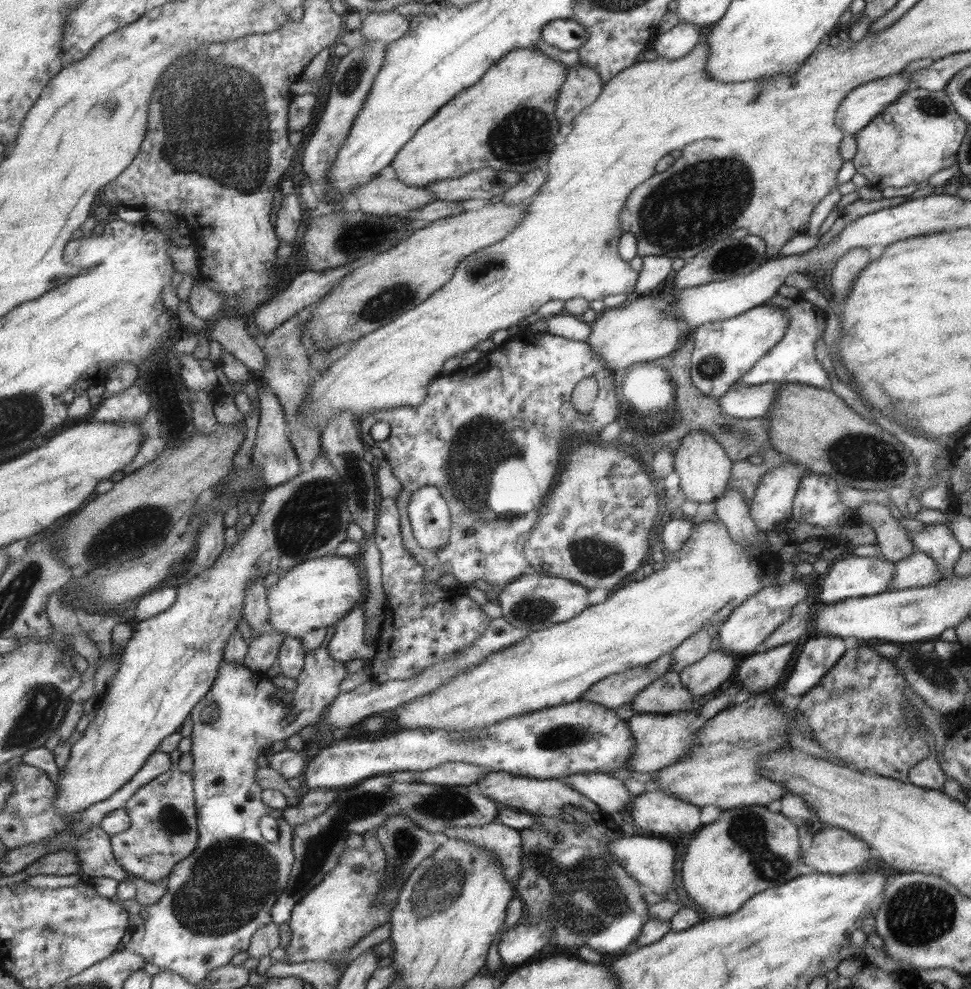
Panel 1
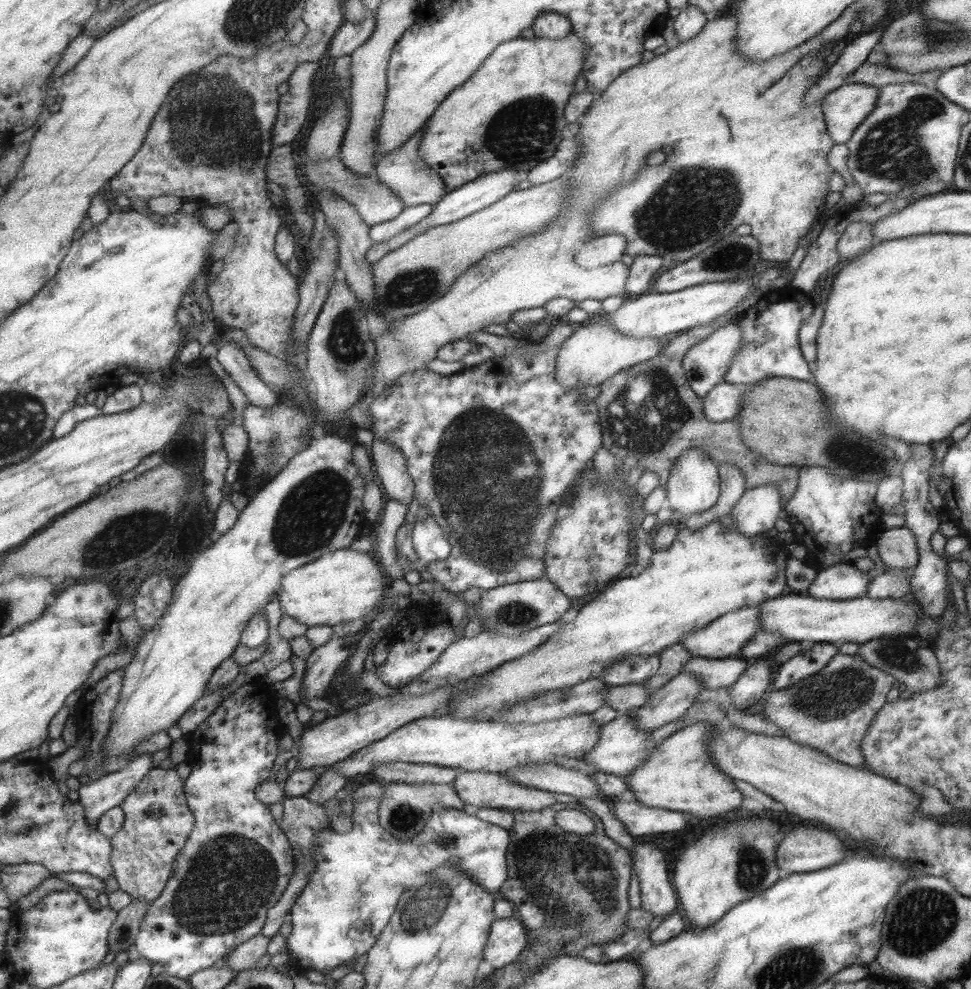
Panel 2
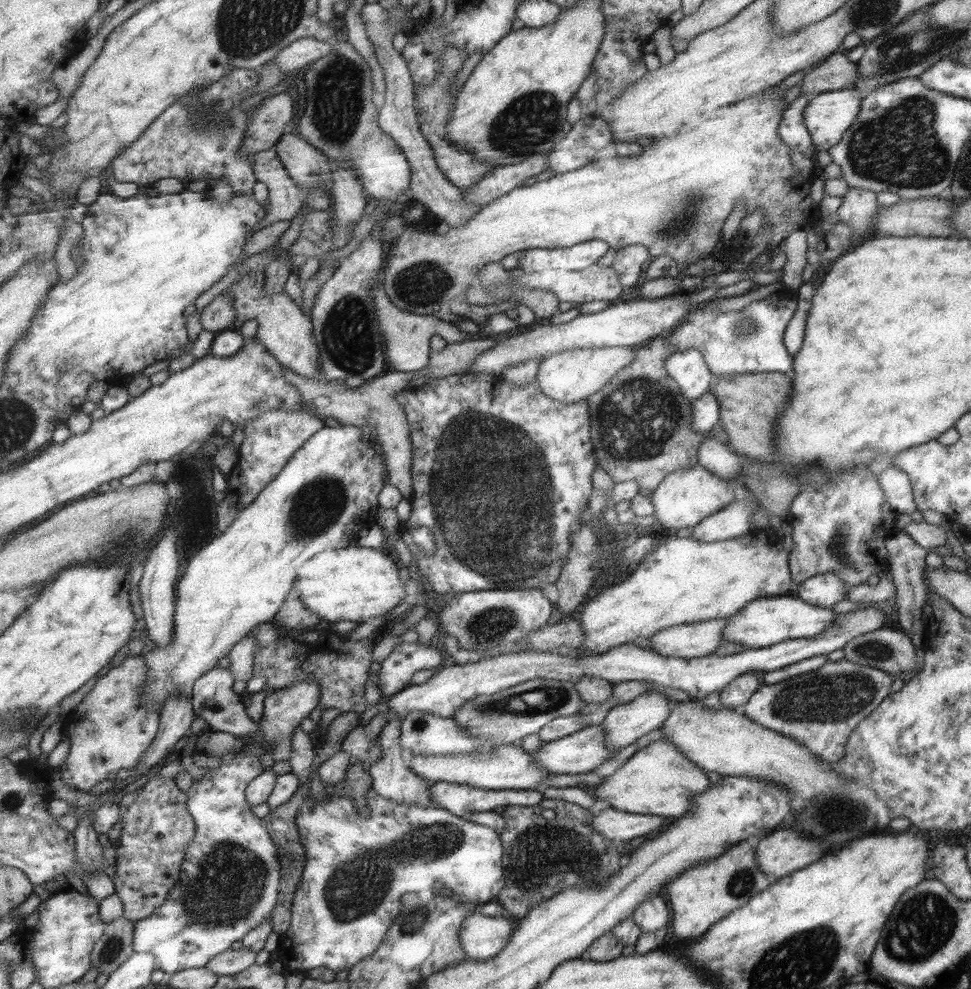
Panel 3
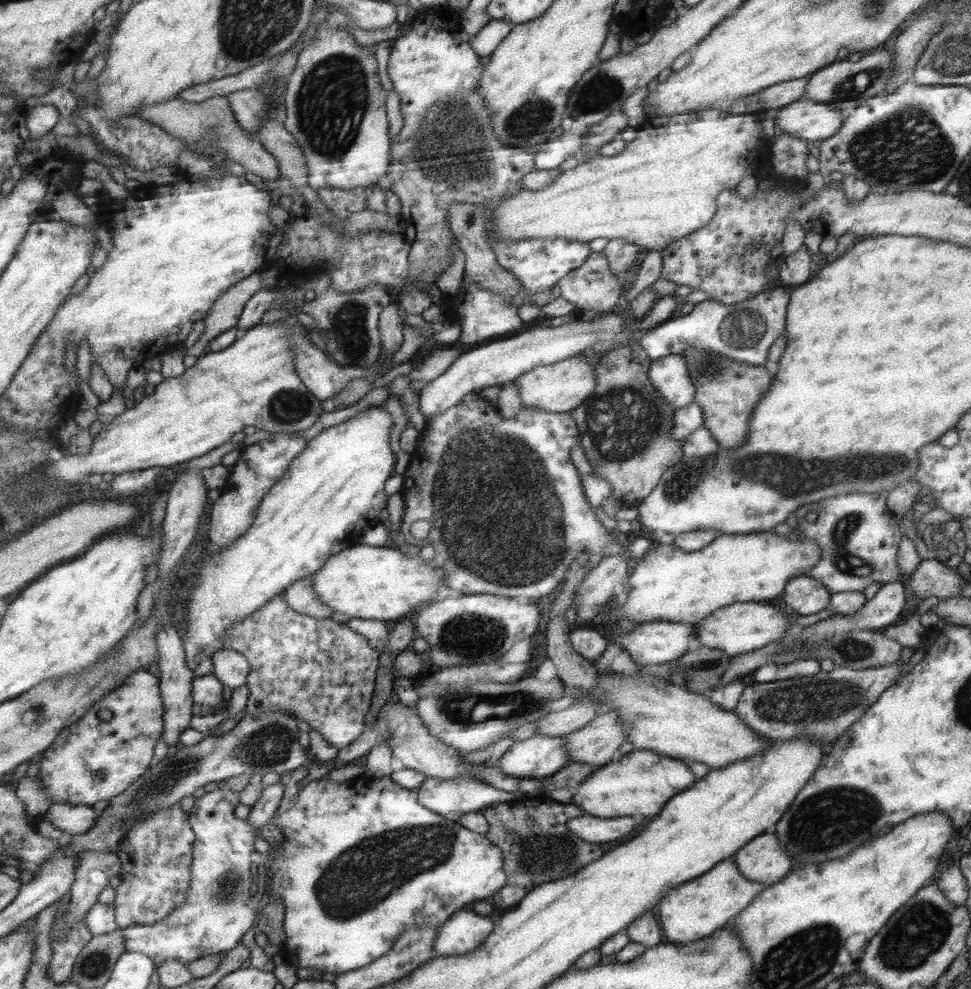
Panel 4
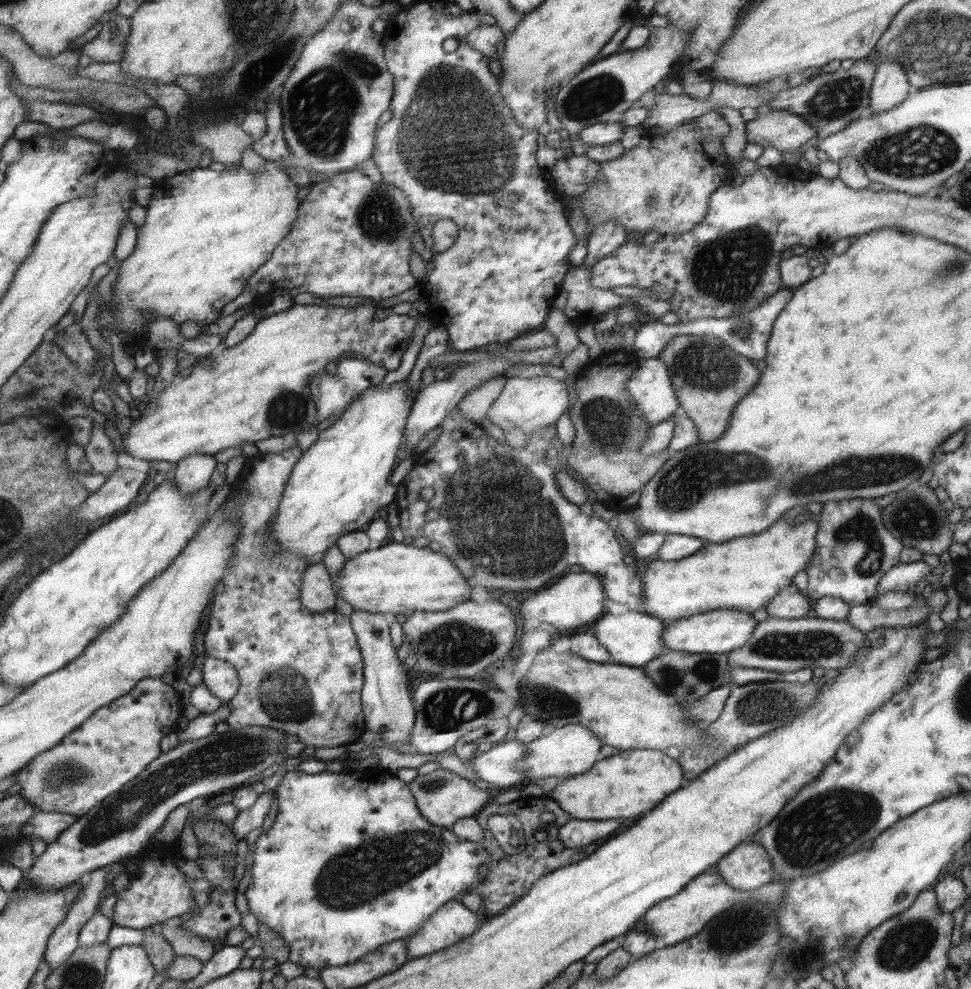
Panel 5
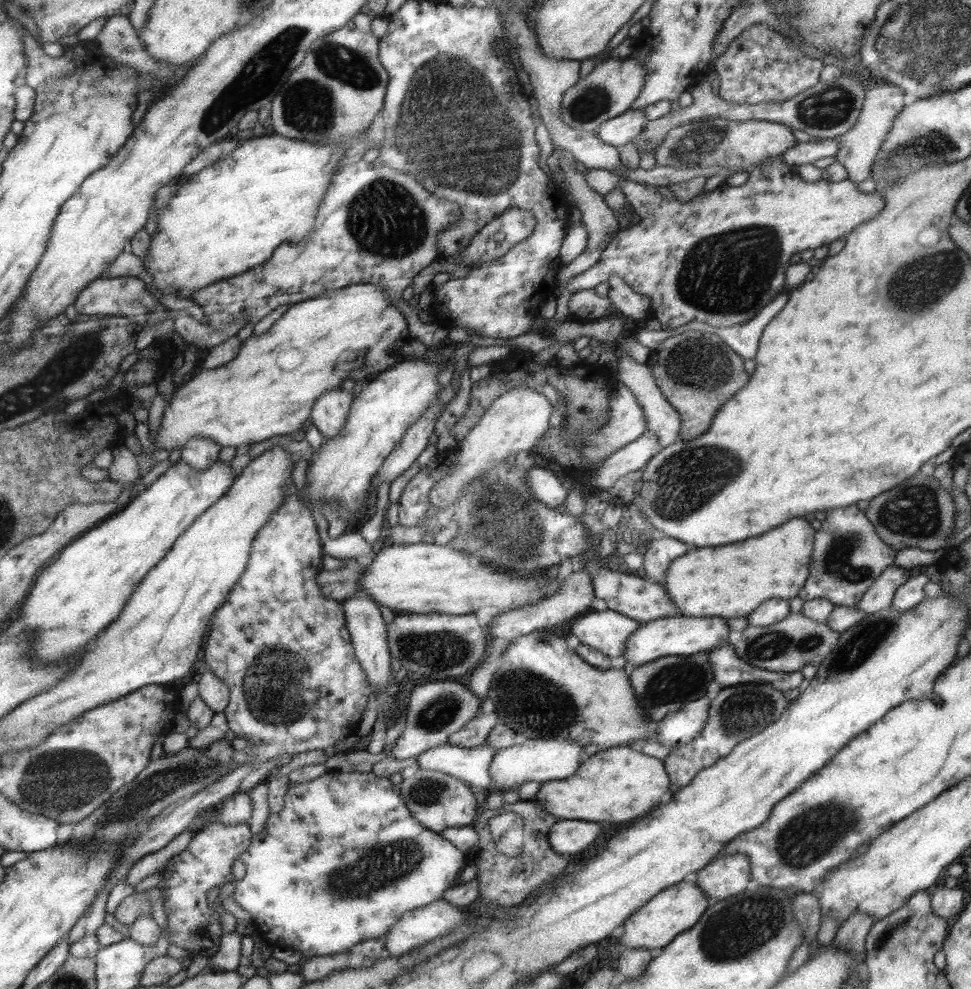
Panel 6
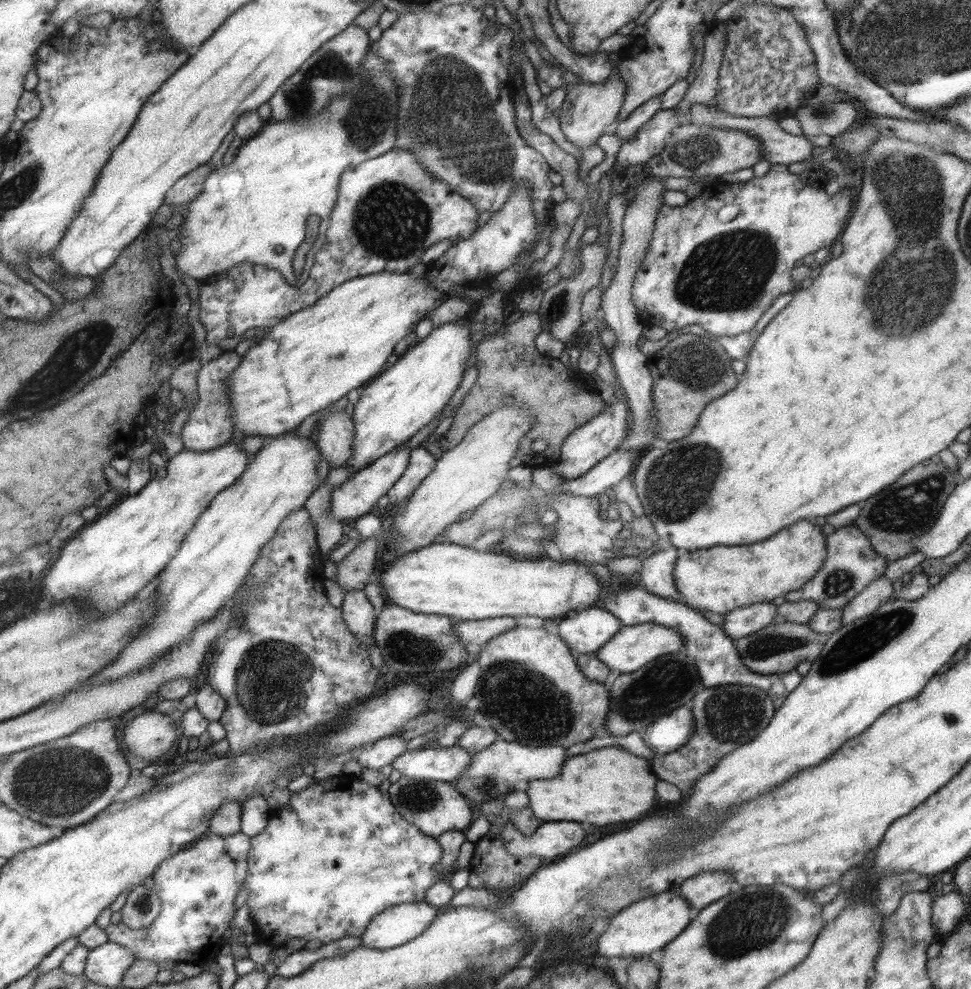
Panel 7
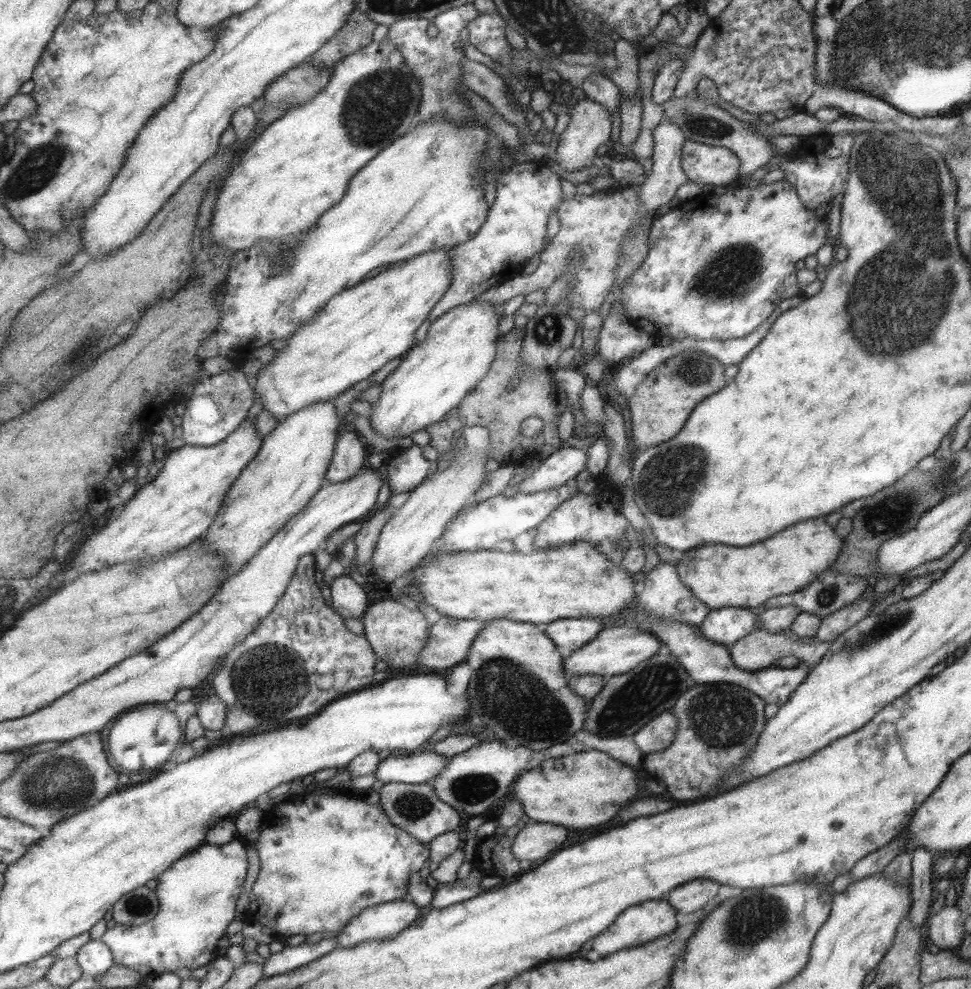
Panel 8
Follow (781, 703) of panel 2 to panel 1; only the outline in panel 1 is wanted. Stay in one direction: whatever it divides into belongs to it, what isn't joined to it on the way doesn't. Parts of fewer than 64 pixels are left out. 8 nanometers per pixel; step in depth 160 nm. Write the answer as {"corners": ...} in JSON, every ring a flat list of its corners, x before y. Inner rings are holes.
{"corners":[[861,645,845,651,815,686,800,695,793,711,804,718,810,728,810,739,834,756,841,765,847,765,853,771,869,771,907,783,907,771,929,755,925,741,915,729,907,725,905,715,899,711,901,703,908,703,904,696,909,691,903,675,893,666,892,661,880,656,869,646]]}

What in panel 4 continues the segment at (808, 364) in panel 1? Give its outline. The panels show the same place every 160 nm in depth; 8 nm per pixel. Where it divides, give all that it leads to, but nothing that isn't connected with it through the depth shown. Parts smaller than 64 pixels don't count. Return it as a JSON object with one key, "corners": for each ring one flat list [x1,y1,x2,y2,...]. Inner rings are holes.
{"corners":[[777,284,737,304,721,304,706,299,691,305,690,310,681,317,674,316,642,331,634,341,651,360,679,355,685,347,693,347,719,353,739,362,762,365,766,361,769,346,784,332,784,314,789,295,789,287]]}

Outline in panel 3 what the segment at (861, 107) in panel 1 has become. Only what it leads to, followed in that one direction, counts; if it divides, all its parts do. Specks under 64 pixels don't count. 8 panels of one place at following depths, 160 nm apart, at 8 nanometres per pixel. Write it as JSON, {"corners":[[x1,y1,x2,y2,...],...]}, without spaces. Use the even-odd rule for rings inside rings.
{"corners":[[853,88,813,94,802,110,802,121,816,152,835,146,855,120,863,96]]}

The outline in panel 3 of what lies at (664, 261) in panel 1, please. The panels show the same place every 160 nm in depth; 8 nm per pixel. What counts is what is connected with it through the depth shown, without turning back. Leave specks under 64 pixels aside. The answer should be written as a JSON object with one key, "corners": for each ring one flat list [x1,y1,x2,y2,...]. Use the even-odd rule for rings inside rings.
{"corners":[[629,245,615,250,610,268,618,276,622,287,636,286,643,264,647,262,648,250,641,245]]}

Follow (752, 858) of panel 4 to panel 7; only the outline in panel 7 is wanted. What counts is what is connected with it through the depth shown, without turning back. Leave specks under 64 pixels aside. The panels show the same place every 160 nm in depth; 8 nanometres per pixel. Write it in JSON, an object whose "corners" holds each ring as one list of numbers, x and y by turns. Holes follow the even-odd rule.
{"corners":[[713,870,686,879,676,890,690,904,690,908,700,911,705,905,727,896,733,882,732,876,727,876,724,870]]}

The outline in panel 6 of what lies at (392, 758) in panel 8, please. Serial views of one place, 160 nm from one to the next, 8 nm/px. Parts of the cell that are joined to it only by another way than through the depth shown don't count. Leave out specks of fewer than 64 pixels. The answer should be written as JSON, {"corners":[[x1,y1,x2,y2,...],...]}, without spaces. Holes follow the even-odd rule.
{"corners":[[445,743,420,752,415,756,415,762,421,770,451,776,466,785,487,791,491,780,487,767,495,751,485,744,465,748]]}

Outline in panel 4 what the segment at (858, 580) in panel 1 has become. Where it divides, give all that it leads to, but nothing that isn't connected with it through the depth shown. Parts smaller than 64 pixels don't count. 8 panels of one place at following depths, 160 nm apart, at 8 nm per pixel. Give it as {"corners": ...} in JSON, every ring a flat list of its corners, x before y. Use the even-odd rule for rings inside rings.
{"corners":[[797,575,785,584,781,598,783,604,799,615,815,614,828,608,830,593,815,578]]}

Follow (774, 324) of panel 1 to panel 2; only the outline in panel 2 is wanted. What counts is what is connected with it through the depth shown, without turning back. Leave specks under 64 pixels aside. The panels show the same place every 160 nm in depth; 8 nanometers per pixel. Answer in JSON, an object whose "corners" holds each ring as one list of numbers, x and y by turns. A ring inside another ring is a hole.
{"corners":[[730,319,727,324,714,330,709,336,700,340,697,344,692,344,691,348,684,352,681,359,684,379,688,387,699,397,703,398,718,382,722,381,723,373,727,370,727,365,732,359,734,352,740,345,740,330,736,319]]}

